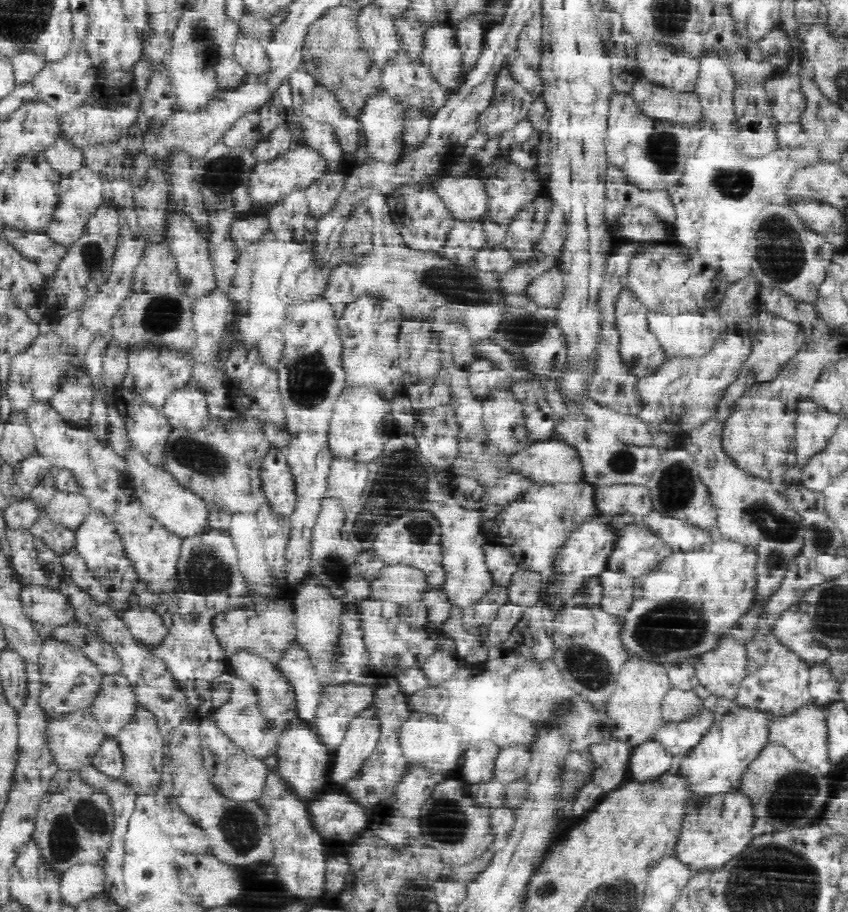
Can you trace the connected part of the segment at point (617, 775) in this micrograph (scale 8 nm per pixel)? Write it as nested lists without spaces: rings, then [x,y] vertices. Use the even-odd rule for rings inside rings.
[[[610,736],[608,740],[592,743],[585,752],[592,758],[592,780],[604,790],[618,788],[629,773],[629,758],[634,748]]]

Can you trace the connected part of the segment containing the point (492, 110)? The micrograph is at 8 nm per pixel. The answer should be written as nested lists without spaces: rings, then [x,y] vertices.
[[[504,66],[496,76],[496,94],[492,104],[480,114],[480,131],[495,140],[526,117],[526,105],[533,101],[527,90],[513,79]]]

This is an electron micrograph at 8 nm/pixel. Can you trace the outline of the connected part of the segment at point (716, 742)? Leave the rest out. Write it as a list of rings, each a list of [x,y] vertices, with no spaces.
[[[736,706],[734,710],[726,715],[717,718],[710,731],[702,738],[702,741],[694,749],[690,750],[684,757],[680,758],[682,775],[687,778],[692,787],[692,798],[697,798],[693,806],[699,799],[711,794],[722,794],[734,791],[739,788],[745,771],[750,767],[751,762],[758,758],[760,751],[770,742],[770,730],[774,716],[767,711],[760,710],[759,707]]]

